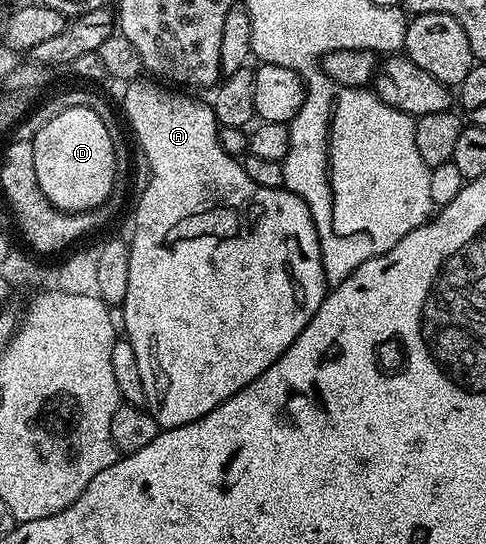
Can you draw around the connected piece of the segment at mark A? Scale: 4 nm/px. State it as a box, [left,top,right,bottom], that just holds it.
[123,78,327,430]

